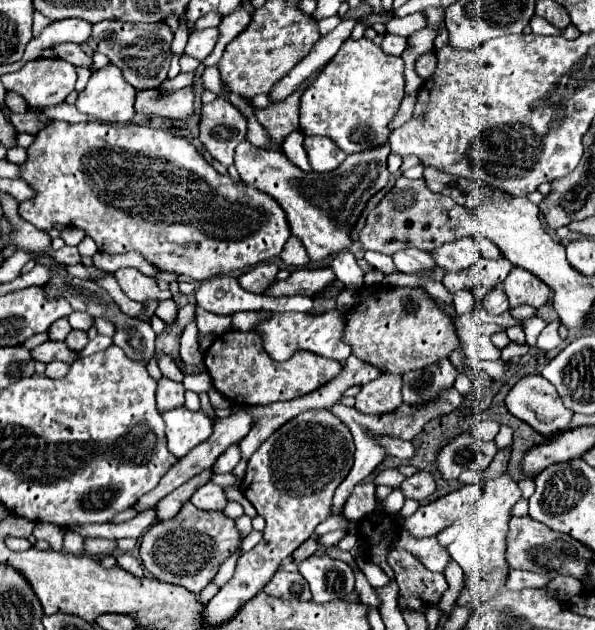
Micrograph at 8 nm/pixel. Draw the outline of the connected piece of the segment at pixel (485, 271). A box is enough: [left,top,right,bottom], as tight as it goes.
[443,258,513,292]

